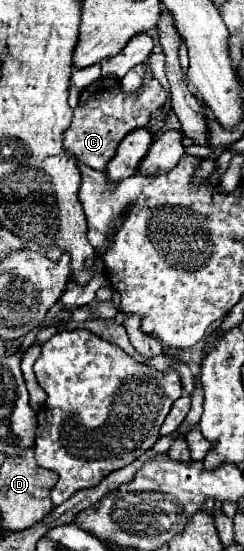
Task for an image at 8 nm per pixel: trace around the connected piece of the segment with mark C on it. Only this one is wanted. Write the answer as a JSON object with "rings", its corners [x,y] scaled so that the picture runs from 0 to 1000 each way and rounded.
{"rings":[[[410,140],[385,154],[336,162],[295,223],[262,241],[262,270],[287,274],[328,296],[393,310],[434,310],[434,299],[475,281],[475,267],[508,252],[508,245],[557,230],[598,230],[623,205],[664,194],[680,180],[689,169],[639,143],[615,143],[557,172],[516,172],[492,158],[492,147]]]}

